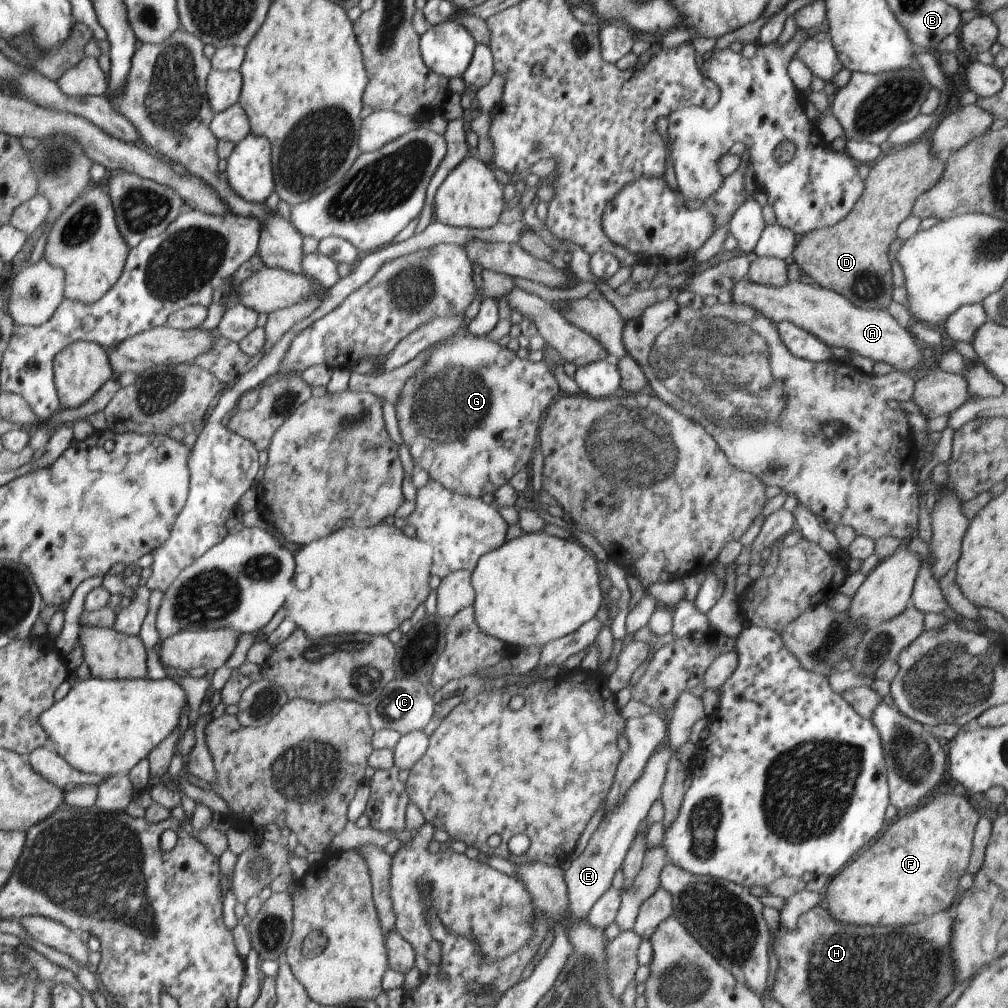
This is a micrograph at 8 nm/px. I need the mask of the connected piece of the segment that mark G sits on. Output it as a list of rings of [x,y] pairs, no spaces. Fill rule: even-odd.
[[[464,331],[453,338],[446,338],[440,344],[436,344],[432,348],[432,354],[430,354],[426,364],[418,370],[416,375],[410,376],[410,379],[406,380],[396,408],[397,419],[402,440],[404,440],[412,454],[416,470],[426,470],[431,478],[434,478],[436,482],[442,484],[444,488],[452,490],[452,492],[458,492],[458,494],[470,496],[470,498],[478,498],[484,496],[484,494],[494,495],[498,488],[510,482],[510,478],[515,475],[515,472],[524,470],[531,465],[532,450],[534,450],[536,440],[538,440],[538,431],[543,420],[544,410],[548,410],[561,393],[558,381],[556,381],[549,366],[543,360],[534,362],[530,359],[520,359],[507,346],[502,347],[498,342],[486,340],[485,336],[474,336],[472,333]]]

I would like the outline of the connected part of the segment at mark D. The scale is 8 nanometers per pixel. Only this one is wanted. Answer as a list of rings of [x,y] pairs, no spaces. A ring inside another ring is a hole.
[[[929,133],[918,142],[894,149],[870,168],[862,196],[842,222],[798,239],[792,256],[808,281],[834,290],[858,308],[874,310],[890,305],[894,290],[888,258],[890,244],[897,238],[898,226],[911,215],[918,197],[938,184],[944,174],[938,154],[930,150]]]

